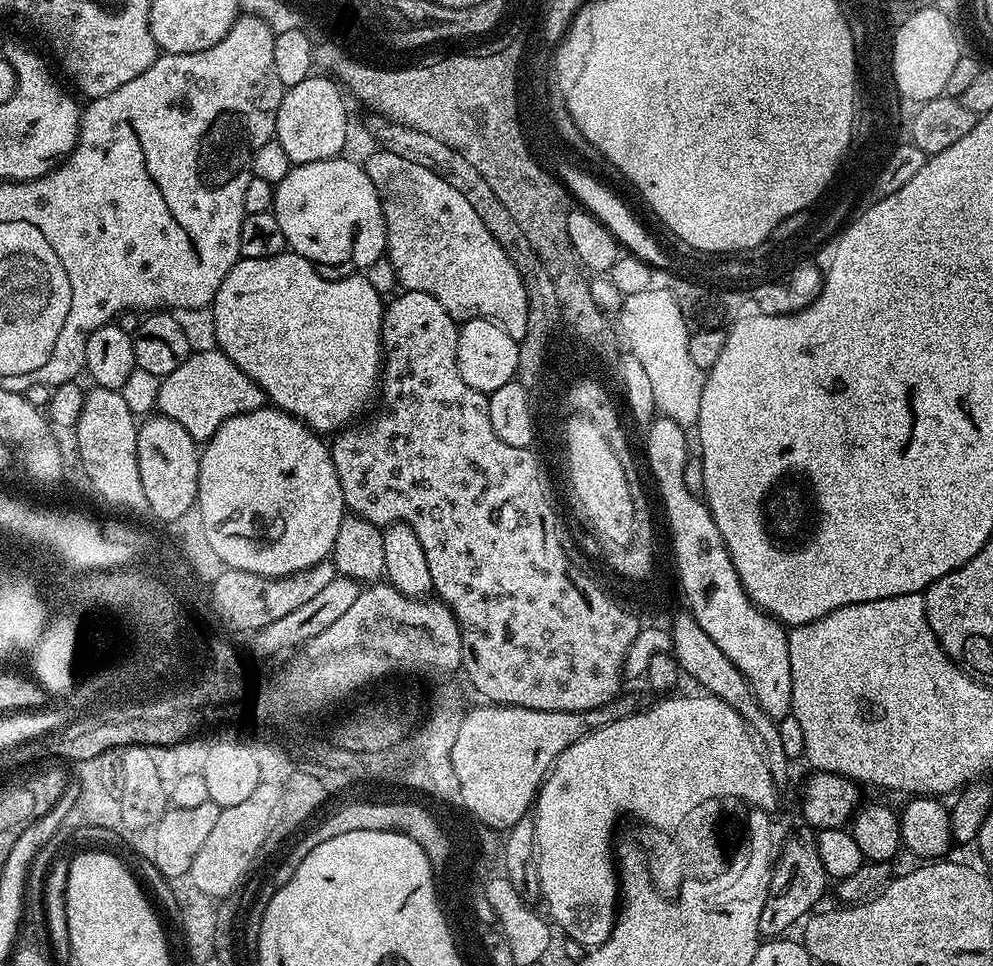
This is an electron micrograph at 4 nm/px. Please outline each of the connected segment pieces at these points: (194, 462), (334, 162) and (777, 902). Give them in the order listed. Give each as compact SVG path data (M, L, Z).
M152 414L139 425L137 430L138 469L142 478L142 490L146 492L146 499L149 502L148 511L152 516L156 515L160 520L173 522L197 503L196 491L202 467L200 454L201 449L198 447L197 440L190 438L186 426L174 422L174 418Z
M333 158L330 160L319 160L318 162L310 162L309 164L297 164L288 173L286 178L282 178L282 182L275 185L272 194L272 211L278 218L278 226L282 229L282 234L286 234L286 242L291 251L296 252L302 258L312 261L317 266L325 266L324 264L353 264L353 269L366 270L374 262L378 262L386 252L388 247L388 231L384 225L384 211L380 205L380 195L374 186L374 182L370 182L370 178L366 174L366 170L359 163L356 164L352 160L344 160L345 158Z
M808 826L801 827L796 836L792 834L787 837L773 866L766 902L763 903L762 914L758 917L761 937L783 937L787 928L794 927L796 923L797 927L817 907L815 904L823 898L828 884L830 888L830 878L826 870L822 870L822 862L818 859L813 829Z

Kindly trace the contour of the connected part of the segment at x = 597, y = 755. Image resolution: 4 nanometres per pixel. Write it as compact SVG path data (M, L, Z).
M676 695L657 699L660 701L649 712L633 711L612 725L602 726L581 737L561 753L536 793L534 856L538 861L538 892L541 897L544 895L551 923L559 931L561 928L567 939L578 942L587 950L607 942L616 924L618 868L614 863L612 831L616 828L616 819L623 812L633 812L652 830L671 830L698 805L720 802L723 796L741 800L752 810L775 813L778 786L774 778L770 778L770 770L766 770L760 748L742 718L734 714L726 702L713 696Z

